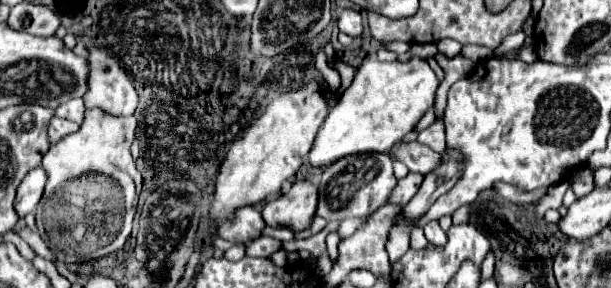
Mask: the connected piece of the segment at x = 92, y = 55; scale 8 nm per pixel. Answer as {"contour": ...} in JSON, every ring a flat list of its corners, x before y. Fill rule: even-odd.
{"contour":[[80,33,78,39,86,45,88,49,88,91,84,93,84,105,86,107,100,107,102,111,110,115,134,115,138,107,138,93,134,85,130,83,126,71,120,67,118,59,110,55,108,51,100,49,88,35]]}

